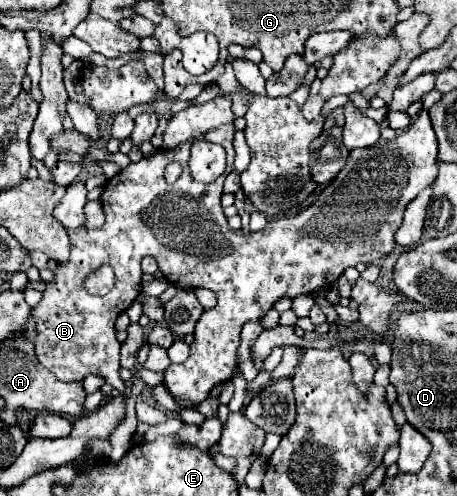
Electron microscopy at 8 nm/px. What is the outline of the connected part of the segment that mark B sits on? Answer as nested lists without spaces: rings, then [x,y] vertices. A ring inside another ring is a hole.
[[[423,108],[413,124],[393,140],[379,138],[373,148],[353,150],[347,158],[347,164],[337,174],[337,178],[325,186],[319,198],[293,218],[281,218],[267,222],[267,226],[259,232],[239,232],[239,230],[225,230],[227,218],[221,208],[221,194],[223,194],[223,180],[233,170],[235,150],[233,150],[233,134],[235,126],[223,124],[221,128],[209,130],[203,138],[207,142],[221,144],[227,148],[227,172],[219,176],[213,184],[199,184],[191,178],[187,158],[191,140],[181,144],[181,148],[173,150],[155,150],[151,156],[141,158],[139,162],[131,162],[119,174],[109,178],[103,186],[101,204],[105,210],[105,224],[95,230],[77,228],[69,230],[71,240],[71,254],[65,264],[57,264],[53,272],[53,282],[47,284],[41,302],[31,310],[31,318],[35,320],[35,354],[37,360],[51,370],[57,380],[61,382],[77,382],[89,374],[103,376],[109,384],[124,395],[125,382],[119,374],[121,343],[115,338],[115,320],[121,312],[125,312],[141,290],[141,260],[145,256],[155,256],[159,260],[159,270],[163,276],[177,288],[209,288],[217,294],[217,306],[205,312],[197,326],[195,326],[195,342],[191,344],[191,354],[183,364],[173,364],[165,370],[165,388],[175,396],[179,408],[193,408],[201,404],[209,392],[231,380],[237,372],[237,348],[239,348],[239,334],[245,322],[261,322],[263,316],[275,306],[277,300],[283,296],[297,298],[301,294],[315,294],[319,288],[331,288],[335,280],[345,272],[349,266],[357,266],[359,262],[373,264],[379,258],[387,256],[395,248],[395,232],[401,226],[405,206],[415,200],[415,196],[433,184],[437,178],[437,138],[431,128],[431,120],[427,110]],[[169,162],[177,162],[183,172],[175,184],[167,184],[165,180],[165,166]],[[109,264],[115,270],[115,288],[105,296],[89,296],[83,288],[83,280],[95,268]]]

